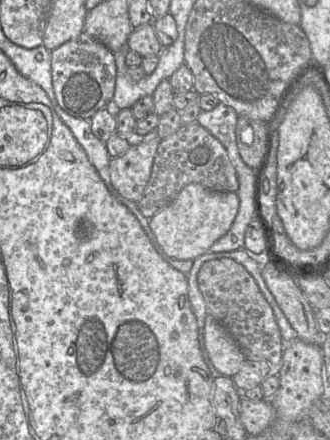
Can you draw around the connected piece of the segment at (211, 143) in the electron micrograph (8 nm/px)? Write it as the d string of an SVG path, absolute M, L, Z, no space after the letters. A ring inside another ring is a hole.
M197 122L182 125L175 133L161 140L152 165L150 179L137 203L138 210L145 218L152 218L168 205L186 185L191 183L200 184L215 192L237 192L239 188L236 170L228 158L226 149L218 139Z

